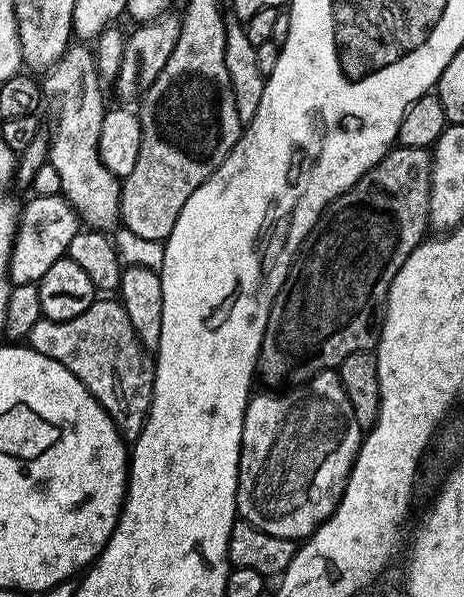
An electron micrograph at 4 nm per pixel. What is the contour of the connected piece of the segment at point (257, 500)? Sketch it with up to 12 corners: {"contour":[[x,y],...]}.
{"contour":[[333,370],[255,394],[238,515],[305,541],[364,429]]}

